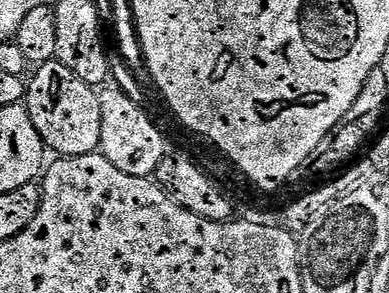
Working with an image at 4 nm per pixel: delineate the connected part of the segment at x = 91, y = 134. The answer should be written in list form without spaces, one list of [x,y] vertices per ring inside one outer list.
[[[59,60],[36,66],[33,78],[28,78],[25,90],[25,109],[39,131],[46,150],[63,157],[78,157],[95,153],[101,147],[101,99],[94,86],[83,83],[75,71],[67,71]]]

